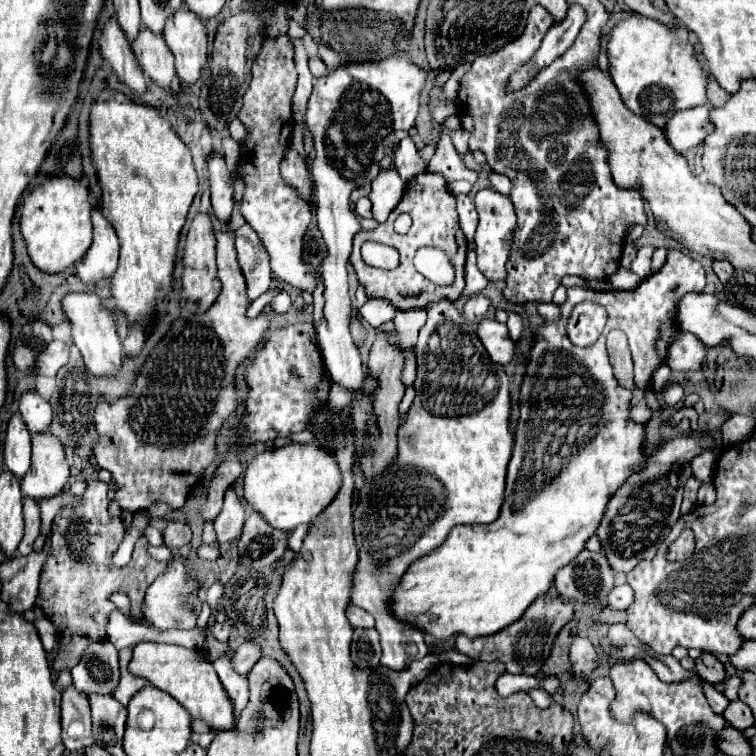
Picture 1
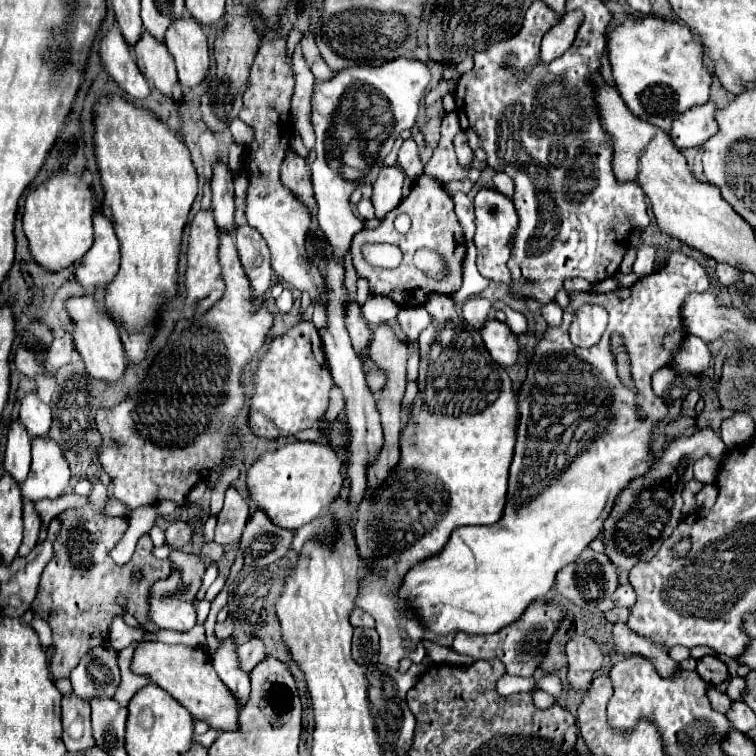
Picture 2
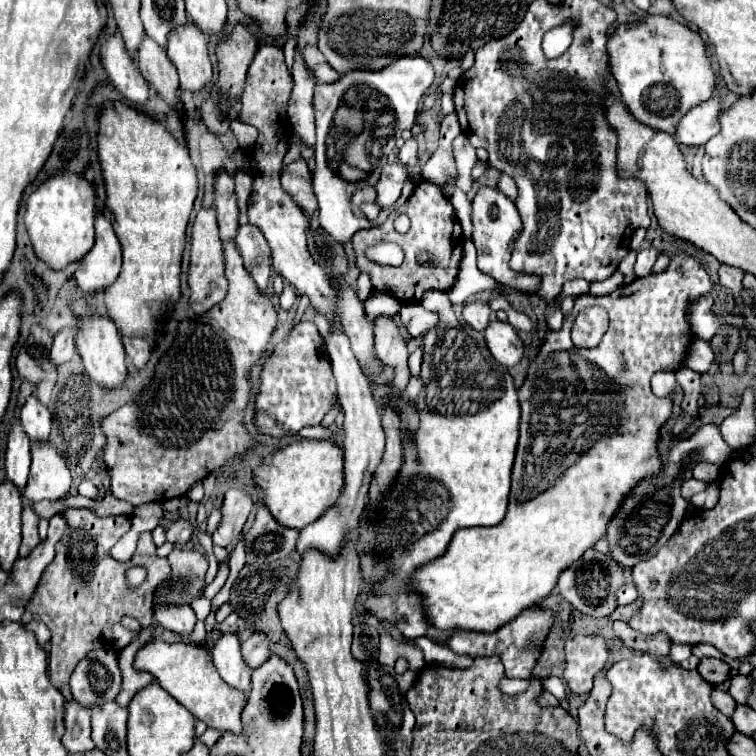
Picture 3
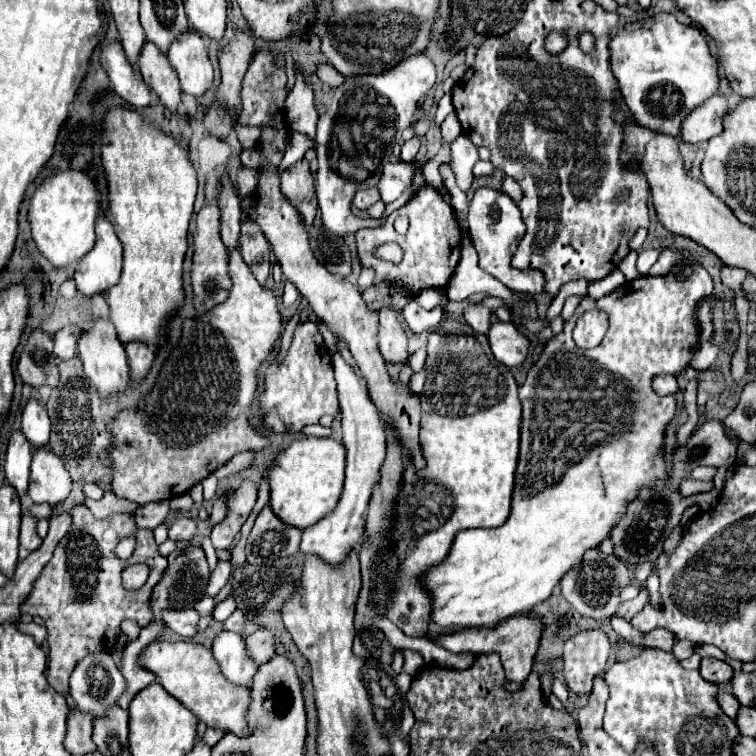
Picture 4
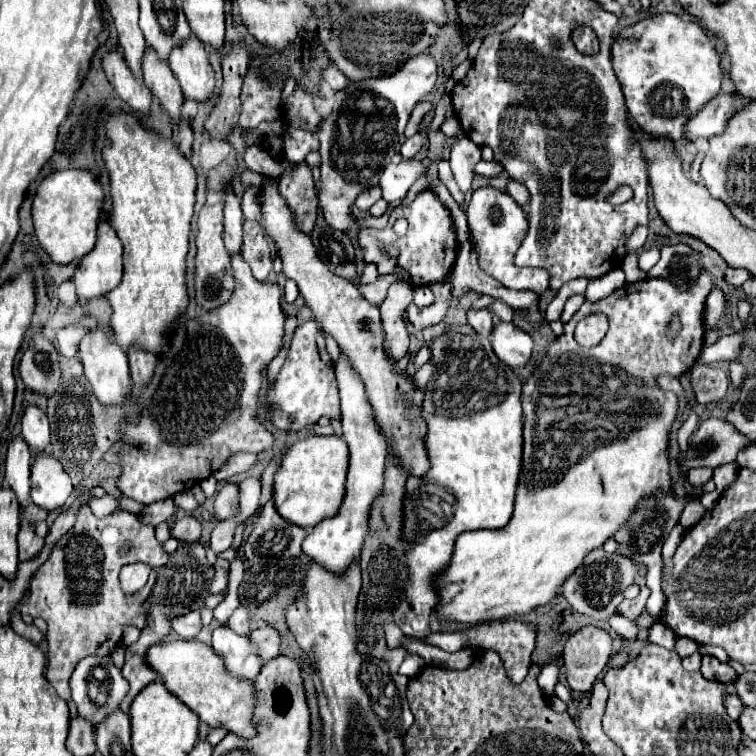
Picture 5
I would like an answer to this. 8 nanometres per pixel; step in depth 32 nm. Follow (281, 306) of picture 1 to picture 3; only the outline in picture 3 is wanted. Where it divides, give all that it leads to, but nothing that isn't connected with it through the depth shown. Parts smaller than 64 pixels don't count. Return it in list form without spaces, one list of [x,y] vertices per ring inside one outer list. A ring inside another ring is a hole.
[[[286,284],[286,288],[282,290],[282,294],[280,294],[280,306],[284,308],[284,310],[288,310],[294,302],[296,302],[296,292],[294,292],[294,288],[290,286],[290,284]]]

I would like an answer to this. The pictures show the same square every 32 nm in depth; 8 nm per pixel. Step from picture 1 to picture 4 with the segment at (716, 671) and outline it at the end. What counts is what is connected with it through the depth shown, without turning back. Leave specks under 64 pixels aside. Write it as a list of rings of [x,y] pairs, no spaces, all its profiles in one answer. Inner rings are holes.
[[[702,658],[700,674],[702,674],[706,680],[718,682],[718,684],[730,682],[732,676],[734,676],[732,668],[730,668],[726,662],[720,662],[720,660],[716,660],[716,658]]]

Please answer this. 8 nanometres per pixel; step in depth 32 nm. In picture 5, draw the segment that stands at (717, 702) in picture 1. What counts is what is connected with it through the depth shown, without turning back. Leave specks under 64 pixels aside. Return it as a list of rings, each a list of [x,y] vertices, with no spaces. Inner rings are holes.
[[[734,692],[728,696],[726,706],[728,706],[728,714],[730,714],[734,720],[738,720],[738,718],[740,718],[740,714],[742,714],[744,704],[742,704],[742,700],[740,700],[740,698],[738,698]]]

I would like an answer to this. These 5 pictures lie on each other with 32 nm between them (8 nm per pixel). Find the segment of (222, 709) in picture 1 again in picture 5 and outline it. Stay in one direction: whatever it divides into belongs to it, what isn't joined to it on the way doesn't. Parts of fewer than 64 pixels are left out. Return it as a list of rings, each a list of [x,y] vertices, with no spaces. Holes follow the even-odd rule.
[[[166,640],[154,644],[146,660],[156,672],[166,688],[176,694],[192,712],[198,714],[202,722],[210,728],[226,728],[228,732],[256,732],[256,724],[252,722],[252,710],[256,708],[258,696],[252,680],[234,678],[220,654],[214,648],[196,642],[196,640]]]

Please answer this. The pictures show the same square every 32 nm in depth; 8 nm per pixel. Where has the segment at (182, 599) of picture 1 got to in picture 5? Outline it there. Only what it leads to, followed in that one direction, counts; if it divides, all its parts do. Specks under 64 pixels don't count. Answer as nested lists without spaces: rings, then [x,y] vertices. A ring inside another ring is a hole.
[[[188,612],[184,616],[176,616],[172,620],[172,628],[174,632],[184,638],[184,640],[192,640],[196,638],[196,634],[202,630],[202,620],[200,620],[200,612]]]

